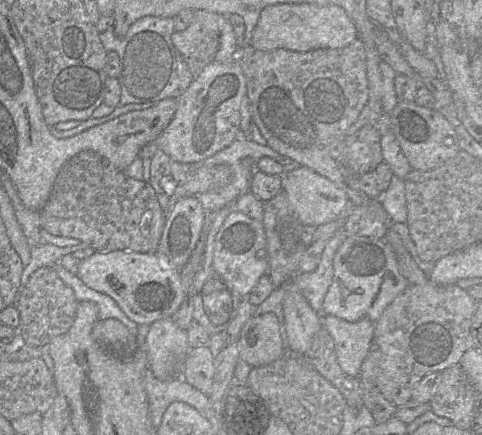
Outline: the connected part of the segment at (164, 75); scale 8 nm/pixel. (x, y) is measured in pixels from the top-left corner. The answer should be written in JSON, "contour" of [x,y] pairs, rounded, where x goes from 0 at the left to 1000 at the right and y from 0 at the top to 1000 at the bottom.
{"contour":[[[299,37],[276,51],[257,83],[241,83],[234,64],[205,76],[222,120],[239,117],[249,133],[249,241],[274,237],[317,239],[351,223],[371,223],[376,154],[384,152],[376,124],[357,97],[363,74],[357,39]]]}

